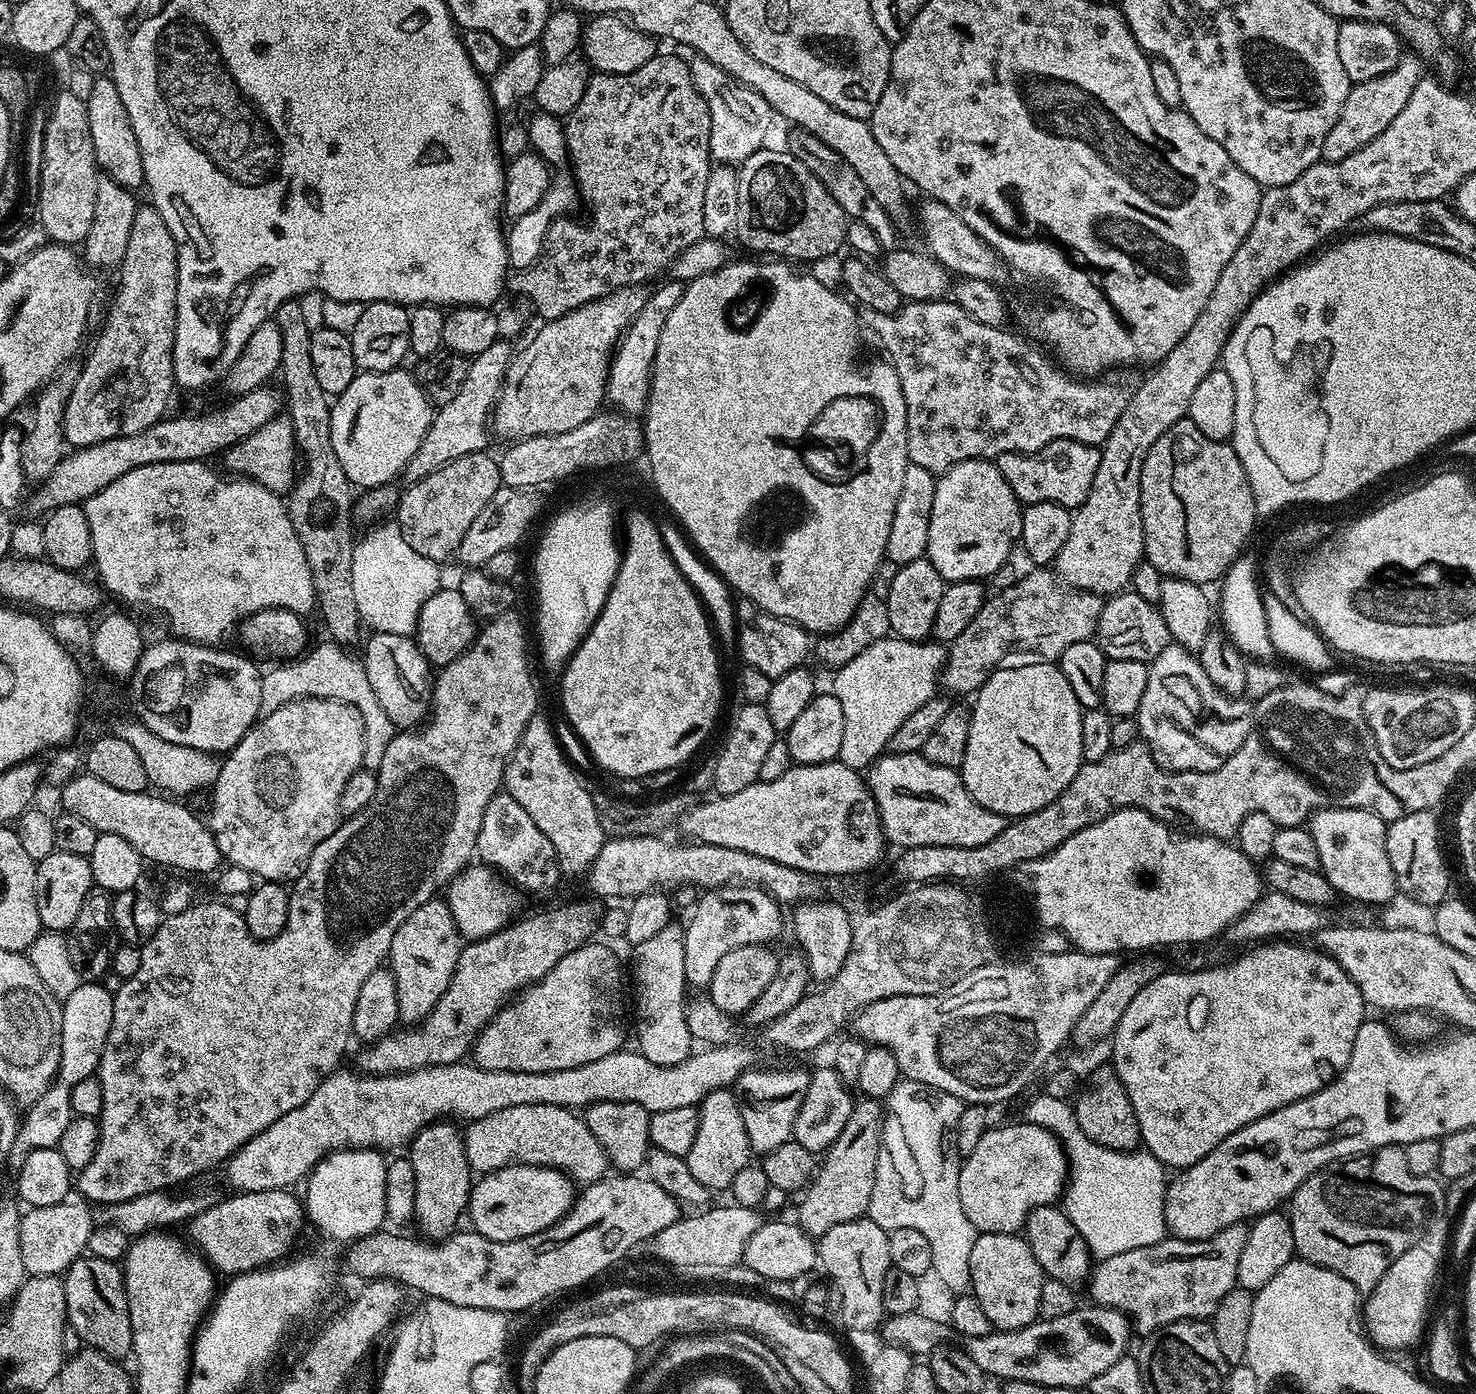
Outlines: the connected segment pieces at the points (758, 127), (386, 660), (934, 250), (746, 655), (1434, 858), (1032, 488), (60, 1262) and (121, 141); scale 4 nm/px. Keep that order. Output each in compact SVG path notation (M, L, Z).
M693 55L690 60L694 86L702 98L706 98L706 106L710 106L710 150L713 161L717 165L743 164L750 154L765 147L768 131L772 128L774 113L772 107L754 90L750 90L744 84L739 84L726 70L714 66L706 58Z
M372 632L368 645L362 651L366 678L370 678L370 690L378 698L382 710L397 729L412 730L425 723L430 712L434 672L428 659L412 636Z
M931 198L923 201L925 204L918 208L918 224L924 227L924 240L927 251L935 260L942 262L949 273L960 278L982 278L982 282L990 282L997 286L1003 285L1006 265L1003 258L994 251L950 206L946 206L941 200Z
M743 598L736 600L736 617L736 648L744 659L743 663L754 670L760 670L772 681L790 670L801 667L807 661L804 659L810 656L810 633L794 621L778 618Z
M1431 811L1407 812L1402 818L1388 824L1386 854L1394 866L1398 892L1408 895L1421 906L1435 906L1449 895L1448 868L1444 865L1444 852L1440 849L1440 832Z
M1055 440L1037 452L1007 452L995 457L994 463L1002 478L1010 482L1010 490L1014 490L1021 505L1054 502L1063 508L1075 510L1086 502L1090 486L1094 486L1094 474L1098 474L1099 461L1100 448L1095 444Z
M65 1202L58 1206L28 1208L20 1218L22 1262L28 1276L60 1276L67 1272L81 1256L85 1255L88 1239L98 1220L92 1217L93 1209L87 1203Z
M97 78L87 105L97 169L124 188L143 189L145 182L142 150L138 146L138 138L134 138L134 126L130 126L130 114L126 114L126 105L118 94L118 86L114 86L110 78Z

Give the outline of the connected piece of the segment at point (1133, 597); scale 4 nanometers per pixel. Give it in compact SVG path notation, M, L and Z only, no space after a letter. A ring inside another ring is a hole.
M1133 590L1115 593L1105 599L1098 618L1095 643L1100 645L1108 660L1133 660L1148 664L1166 650L1170 637L1159 607L1140 597Z

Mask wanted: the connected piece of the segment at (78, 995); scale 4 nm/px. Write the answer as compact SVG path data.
M81 981L81 984L72 994L61 1003L62 1014L62 1041L59 1054L59 1066L56 1076L42 1095L22 1116L16 1129L14 1143L10 1146L7 1160L16 1160L18 1169L26 1162L26 1154L38 1148L59 1147L63 1132L73 1120L70 1106L70 1092L82 1082L82 1079L93 1076L100 1067L102 1050L105 1049L106 1038L109 1037L110 1022L113 1021L113 991L97 981Z

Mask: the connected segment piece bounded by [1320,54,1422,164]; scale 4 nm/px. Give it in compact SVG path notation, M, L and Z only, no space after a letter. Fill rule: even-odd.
M1414 54L1401 55L1400 61L1386 74L1378 74L1378 78L1370 78L1361 84L1353 84L1350 94L1346 94L1346 102L1342 102L1342 114L1338 114L1338 122L1330 126L1330 134L1326 134L1326 142L1322 142L1320 160L1333 164L1342 162L1342 158L1350 158L1354 150L1362 150L1366 142L1374 142L1390 122L1406 106L1410 94L1414 94L1414 86L1422 79L1416 72L1421 60Z

